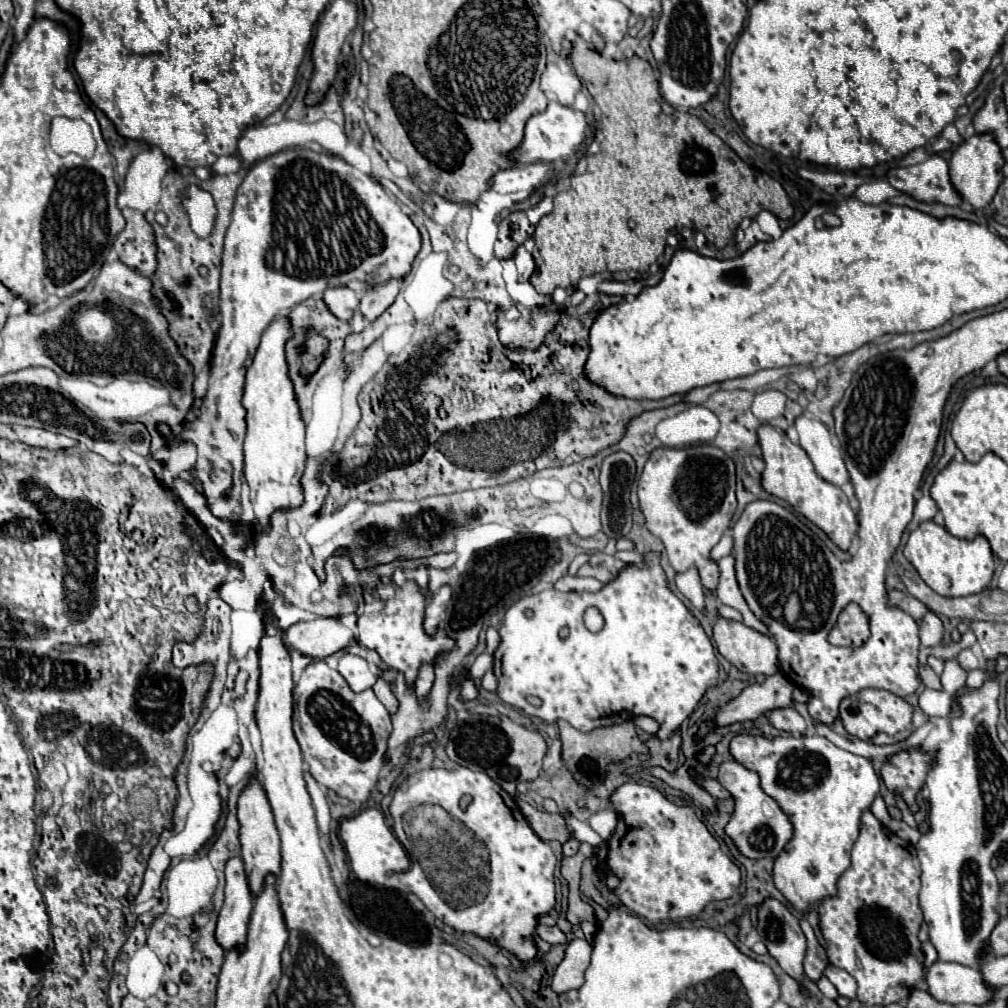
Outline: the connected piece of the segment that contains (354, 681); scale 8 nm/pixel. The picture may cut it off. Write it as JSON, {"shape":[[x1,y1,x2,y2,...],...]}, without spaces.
{"shape":[[346,653,338,661,338,673,348,681,350,689,356,693,370,689,378,679,378,673,362,657]]}

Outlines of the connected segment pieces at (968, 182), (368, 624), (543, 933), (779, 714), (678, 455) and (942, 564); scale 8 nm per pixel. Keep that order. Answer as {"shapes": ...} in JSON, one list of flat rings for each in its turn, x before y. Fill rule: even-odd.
{"shapes":[[[974,135,970,139,966,139,954,153,950,159,950,181,954,183,954,187,958,187,958,195,962,195,962,201,970,203,974,211,982,211,984,207,988,207,1000,187,1002,181,1002,153,1000,147,992,141,990,135]],[[406,581,404,585,394,585,394,599,376,599,364,601,364,611,358,615,358,643,362,647,374,649,388,671,402,673,406,685,412,685,418,677,418,669,422,663,436,663,440,653,454,649,454,639,450,639,444,627,438,627,434,635,424,631,424,617,428,605,428,593,414,581]],[[538,925,538,935,552,943,552,945,558,945,558,943,566,943,566,935,554,925,554,927,548,927,548,925]],[[782,707,782,709,774,709,768,713,768,721,786,733,804,733,806,723,802,719,802,715,794,709,794,707]],[[698,445,698,447,686,447,686,449,670,449,660,447,654,449,650,459,644,465,644,471,638,481,638,497,640,497,640,511,646,521,646,529,662,539,668,561,674,567,676,573,684,573,690,567,696,567,700,573,702,587,706,591,714,591,718,587,718,565,712,561,710,551,720,541,722,533,730,527,732,515,736,511,736,467,734,461,718,447,714,445]],[[924,521,918,525,916,531,910,533,904,547,904,557,914,565,922,581,944,597,966,597,980,593,988,587,994,575,994,555,986,537,978,535,972,541,958,539,934,521]]]}

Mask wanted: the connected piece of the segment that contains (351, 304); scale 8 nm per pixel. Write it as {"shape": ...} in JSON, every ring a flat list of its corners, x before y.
{"shape":[[330,287,324,291,324,301,328,309,342,321,350,321,358,311,358,295,348,287]]}

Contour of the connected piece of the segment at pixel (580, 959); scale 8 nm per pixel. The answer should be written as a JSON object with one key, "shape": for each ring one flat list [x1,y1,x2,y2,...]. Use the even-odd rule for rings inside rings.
{"shape":[[574,939,572,943,568,943,564,961,558,965,554,979,552,979,554,993,566,993,582,985,584,971,590,963,590,951,592,947,586,939]]}

